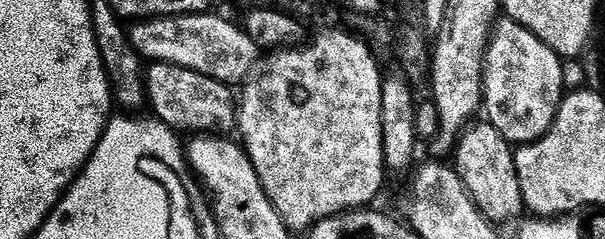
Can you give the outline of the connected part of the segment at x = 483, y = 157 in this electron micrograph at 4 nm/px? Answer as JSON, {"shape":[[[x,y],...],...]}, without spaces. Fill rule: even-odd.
{"shape":[[[472,123],[463,130],[453,154],[453,165],[463,181],[463,188],[473,199],[473,203],[492,223],[522,218],[525,213],[521,183],[517,179],[515,149],[505,140],[501,131],[490,123]]]}

